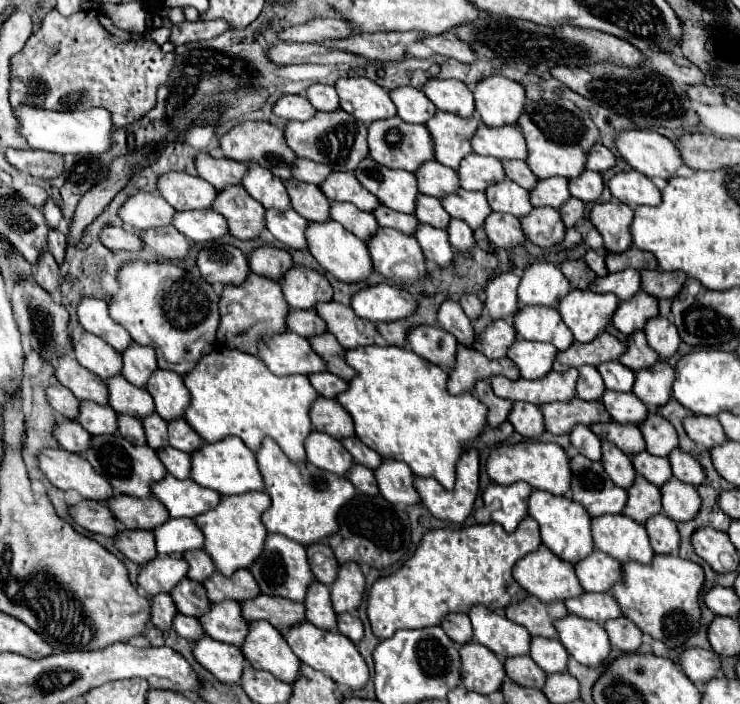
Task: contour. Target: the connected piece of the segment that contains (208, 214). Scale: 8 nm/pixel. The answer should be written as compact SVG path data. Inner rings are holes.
M207 209L207 211L177 211L173 217L173 225L195 243L213 243L227 235L227 221L223 215Z

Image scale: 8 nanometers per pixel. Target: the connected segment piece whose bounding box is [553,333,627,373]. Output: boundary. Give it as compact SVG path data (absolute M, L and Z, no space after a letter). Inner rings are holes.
M601 333L595 341L591 343L573 343L567 351L561 351L555 359L553 371L563 373L567 367L581 367L581 365L591 365L599 367L601 363L607 361L617 361L619 355L627 351L627 345L621 343L617 337L609 333Z

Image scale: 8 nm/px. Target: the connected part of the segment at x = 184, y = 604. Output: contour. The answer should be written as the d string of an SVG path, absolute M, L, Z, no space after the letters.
M183 579L173 591L171 597L181 613L197 617L205 615L211 609L211 601L207 599L205 587L201 583L195 583L191 579Z

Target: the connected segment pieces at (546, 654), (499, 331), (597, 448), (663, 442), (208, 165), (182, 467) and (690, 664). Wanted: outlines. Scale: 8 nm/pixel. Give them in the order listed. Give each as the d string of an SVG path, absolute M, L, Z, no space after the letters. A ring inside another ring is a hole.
M533 637L531 639L531 659L547 673L567 673L567 649L557 639L543 639Z
M477 321L475 323L479 333L479 339L475 343L475 349L481 351L487 359L503 359L507 357L507 351L511 347L511 343L517 341L515 335L515 327L509 321Z
M577 425L573 431L571 431L571 443L573 447L577 447L577 451L581 455L585 455L587 459L591 461L601 461L603 457L603 451L601 451L601 439L585 425Z
M651 413L643 425L639 425L643 439L647 443L647 451L657 457L667 457L673 449L679 447L679 437L675 427L663 419L659 413Z
M207 153L197 155L197 171L199 177L209 181L217 191L229 185L241 185L243 175L247 175L247 165L231 159L215 159Z
M165 447L157 455L173 477L177 477L177 479L189 479L191 477L191 455L183 453L179 449L173 449L173 447Z
M687 649L681 655L681 667L685 675L701 687L701 683L707 683L713 677L719 677L721 673L721 657L713 651L705 649Z

